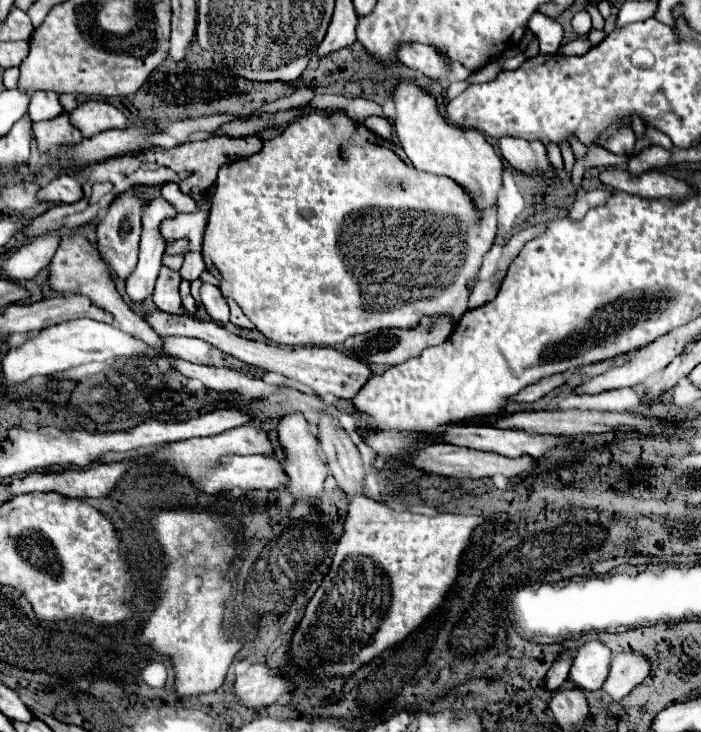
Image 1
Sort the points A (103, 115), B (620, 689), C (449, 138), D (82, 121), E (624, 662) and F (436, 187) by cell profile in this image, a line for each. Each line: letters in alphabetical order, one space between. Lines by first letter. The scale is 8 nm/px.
A D
B E
C
F

